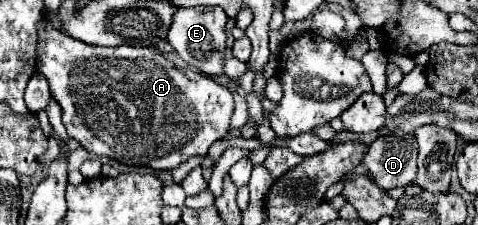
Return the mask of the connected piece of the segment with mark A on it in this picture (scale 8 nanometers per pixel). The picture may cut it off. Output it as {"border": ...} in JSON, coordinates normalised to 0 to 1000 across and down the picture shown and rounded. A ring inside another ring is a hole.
{"border":[[[100,93],[84,111],[79,307],[100,351],[105,404],[130,476],[130,547],[142,600],[180,671],[243,707],[259,733],[360,760],[406,689],[427,698],[448,627],[469,618],[490,502],[490,431],[473,387],[406,307],[372,307],[326,218],[280,200],[184,200],[130,138],[117,138]]]}

